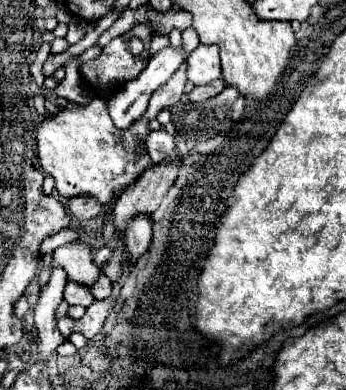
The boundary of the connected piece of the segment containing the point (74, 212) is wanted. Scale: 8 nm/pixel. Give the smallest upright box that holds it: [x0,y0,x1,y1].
[69,195,103,225]

